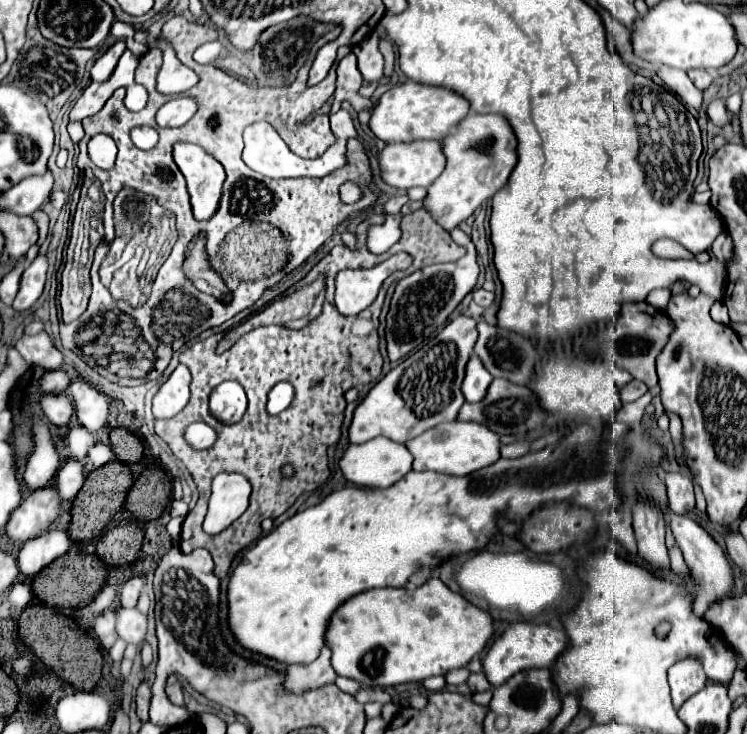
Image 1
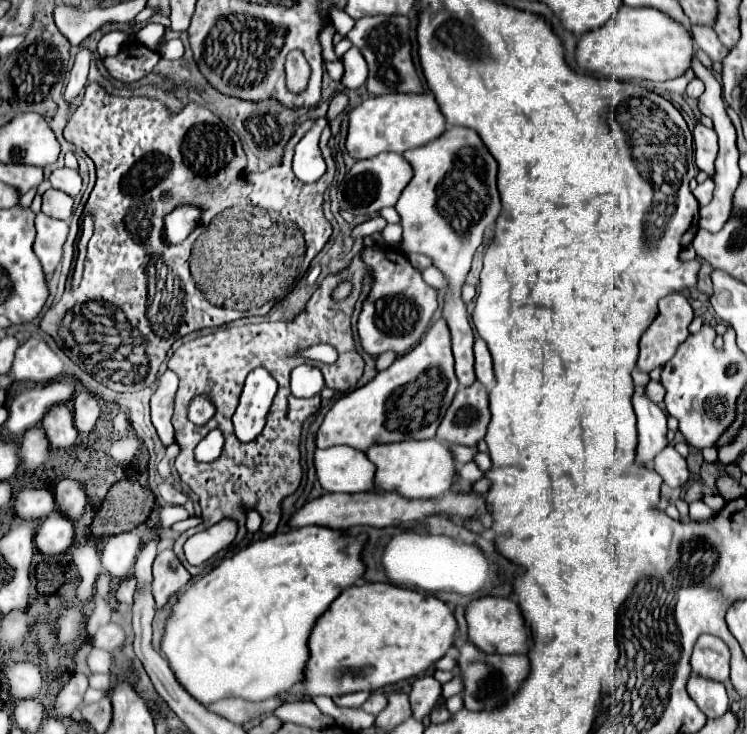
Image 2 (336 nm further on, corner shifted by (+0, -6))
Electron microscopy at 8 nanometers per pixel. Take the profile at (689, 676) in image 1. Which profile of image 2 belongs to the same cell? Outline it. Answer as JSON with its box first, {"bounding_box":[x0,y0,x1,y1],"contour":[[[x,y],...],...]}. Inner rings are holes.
{"bounding_box":[691,635,729,681],"contour":[[[701,635],[695,643],[691,657],[693,673],[713,681],[725,681],[729,677],[729,649],[727,645],[713,637]]]}

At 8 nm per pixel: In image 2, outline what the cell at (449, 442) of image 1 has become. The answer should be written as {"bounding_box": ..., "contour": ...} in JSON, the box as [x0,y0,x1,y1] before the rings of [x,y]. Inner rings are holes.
{"bounding_box":[367,439,457,499],"contour":[[[439,439],[429,441],[401,441],[387,445],[373,445],[367,449],[367,457],[375,463],[375,485],[379,491],[395,491],[409,499],[433,499],[451,491],[457,475],[455,455]]]}

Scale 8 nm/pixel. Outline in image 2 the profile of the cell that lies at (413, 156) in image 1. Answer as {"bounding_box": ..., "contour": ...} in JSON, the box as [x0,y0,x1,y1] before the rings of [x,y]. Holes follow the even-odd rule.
{"bounding_box":[337,153,413,215],"contour":[[[379,153],[377,157],[357,161],[345,175],[343,183],[337,189],[339,209],[351,211],[355,215],[373,215],[383,207],[391,207],[397,203],[397,197],[403,193],[405,185],[409,185],[413,177],[413,169],[409,161],[405,161],[399,153]]]}

